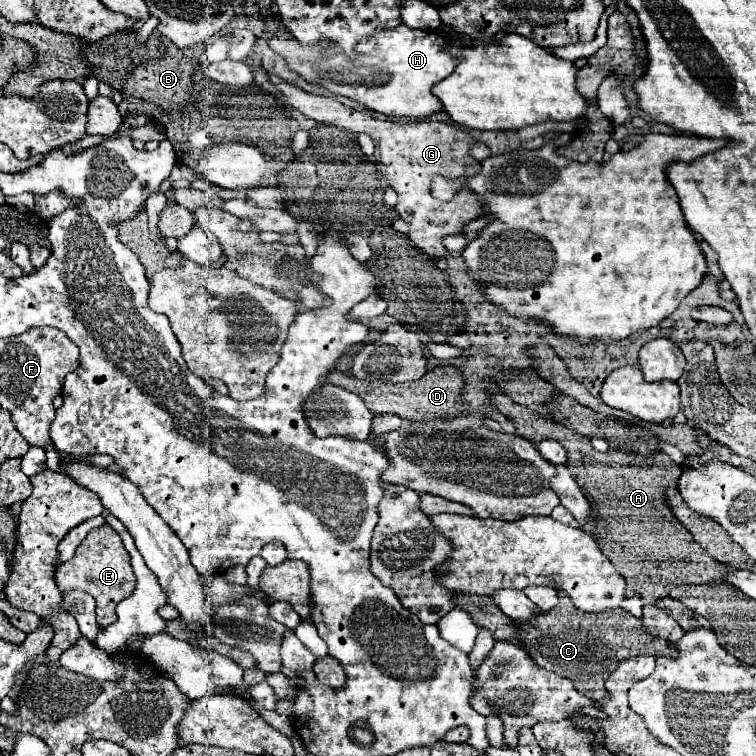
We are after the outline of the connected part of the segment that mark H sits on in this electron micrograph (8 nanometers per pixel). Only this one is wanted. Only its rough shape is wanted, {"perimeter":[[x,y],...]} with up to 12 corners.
{"perimeter":[[265,19],[269,47],[311,85],[387,117],[441,111],[431,85],[461,55],[405,25],[339,49]]}

